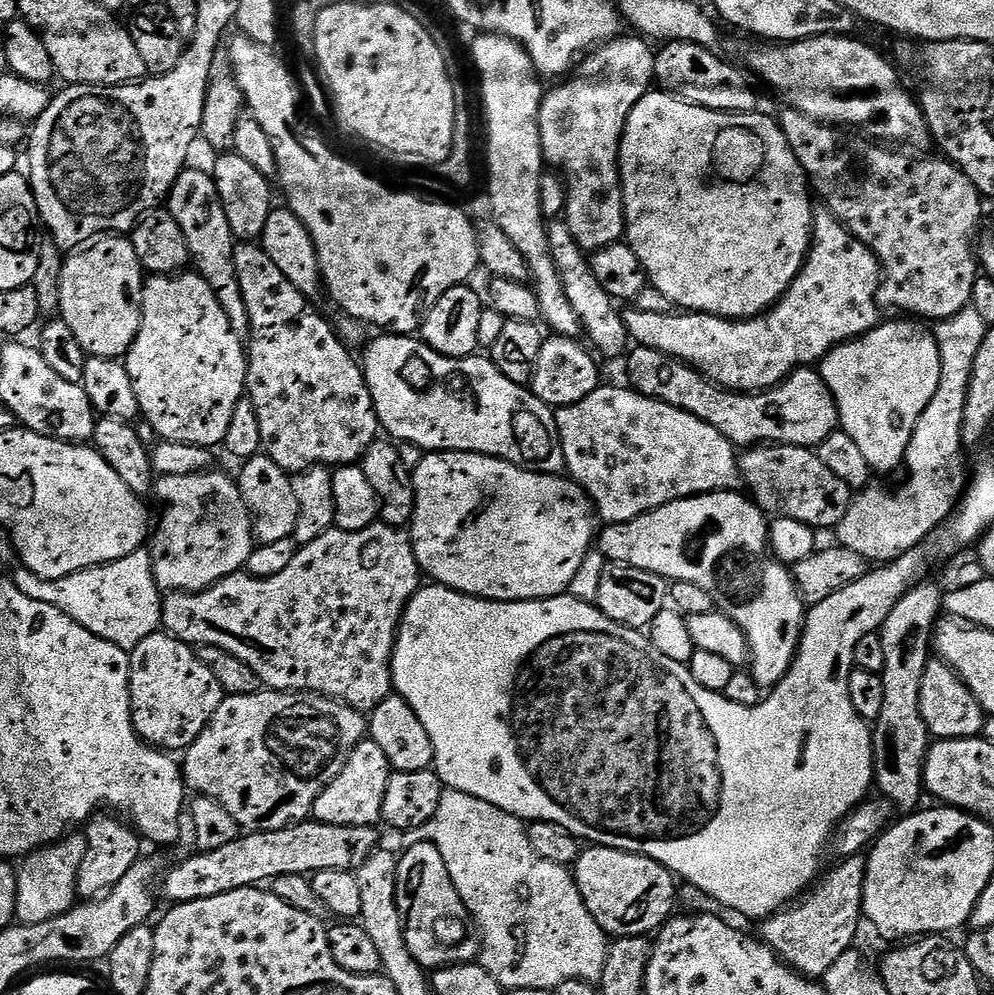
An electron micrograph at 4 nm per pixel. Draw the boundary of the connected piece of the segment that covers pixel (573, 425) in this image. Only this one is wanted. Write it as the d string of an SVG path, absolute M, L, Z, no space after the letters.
M601 386L574 406L555 409L567 475L588 493L595 515L599 519L601 516L605 525L629 524L634 518L688 496L734 492L741 487L737 449L714 426L694 418L694 414L623 387Z

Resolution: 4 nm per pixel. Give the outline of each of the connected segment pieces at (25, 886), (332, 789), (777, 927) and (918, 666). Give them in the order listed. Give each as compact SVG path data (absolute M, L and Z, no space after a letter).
M69 834L55 844L40 848L31 856L23 857L16 877L18 898L16 899L16 920L21 924L42 924L66 915L77 903L76 883L78 870L86 858L88 839L83 834Z
M372 739L361 740L359 746L352 752L352 757L346 762L346 766L338 774L338 778L334 778L316 800L315 819L321 824L334 826L371 828L379 825L382 820L382 804L393 771L386 754L382 754L382 750Z
M857 854L841 859L833 872L825 871L816 883L791 904L763 921L762 939L785 964L809 978L822 978L842 954L855 944L864 911L864 879L868 861Z
M921 582L911 590L890 610L886 622L880 627L879 635L882 638L882 655L886 657L886 666L883 670L886 695L882 698L882 714L871 725L872 730L872 770L874 784L879 795L892 805L893 809L901 813L911 814L917 811L922 796L924 783L924 763L928 757L930 747L930 733L926 722L922 718L920 705L920 691L922 690L922 674L926 674L926 666L930 659L930 649L934 644L934 629L942 616L942 591L932 582Z

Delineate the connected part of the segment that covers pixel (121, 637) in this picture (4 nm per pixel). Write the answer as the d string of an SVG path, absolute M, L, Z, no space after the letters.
M143 547L126 558L66 578L42 579L20 568L12 579L27 597L62 610L95 636L131 652L159 631L163 623L163 595L154 578L153 564L151 551Z

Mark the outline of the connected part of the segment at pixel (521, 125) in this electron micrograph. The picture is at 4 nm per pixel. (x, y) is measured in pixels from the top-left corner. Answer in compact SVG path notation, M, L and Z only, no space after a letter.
M494 32L477 35L477 40L472 44L472 60L480 71L480 96L484 99L484 116L488 119L488 200L492 203L491 219L506 233L506 238L518 246L522 258L528 263L530 286L536 291L538 306L540 307L540 320L558 336L581 335L580 320L574 314L574 307L566 298L563 290L562 279L555 269L554 259L551 257L548 229L542 214L542 206L538 202L538 186L540 177L546 171L546 161L542 142L540 141L540 107L544 101L546 91L542 77L536 71L530 54L517 40L508 36L497 36Z

